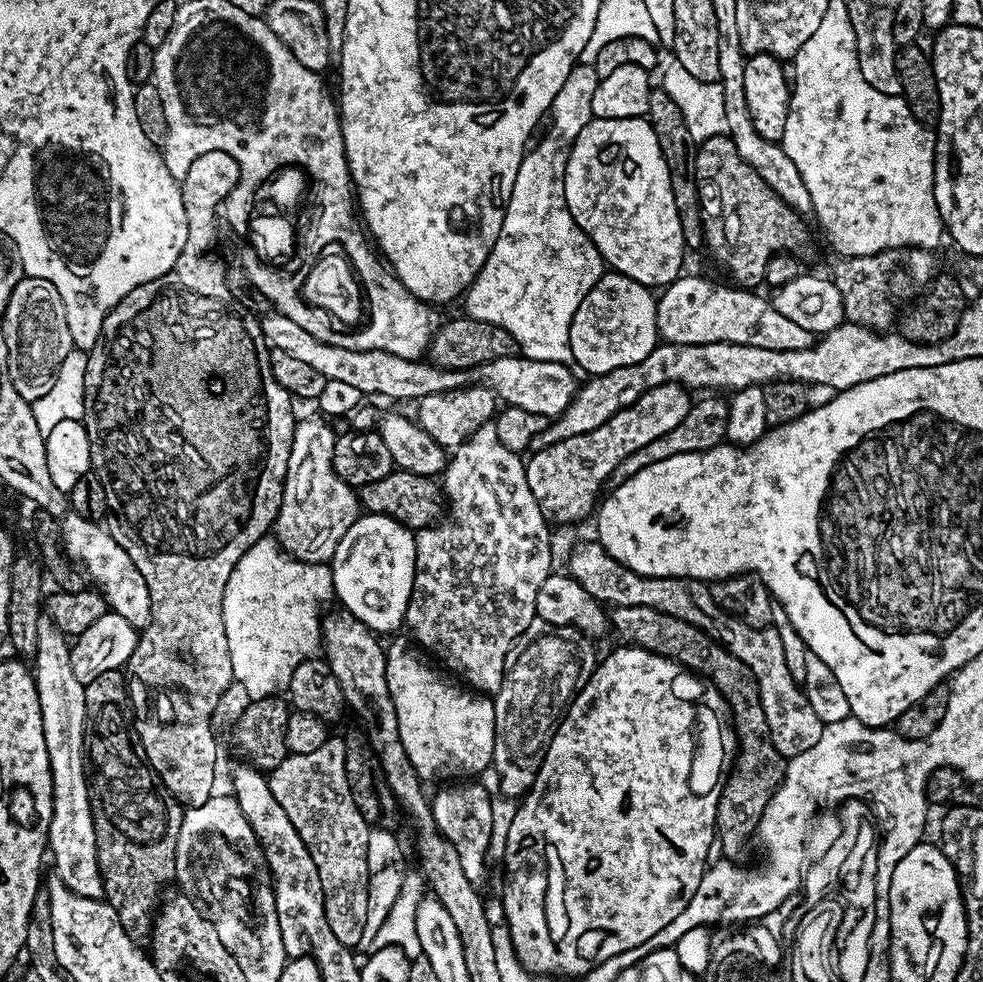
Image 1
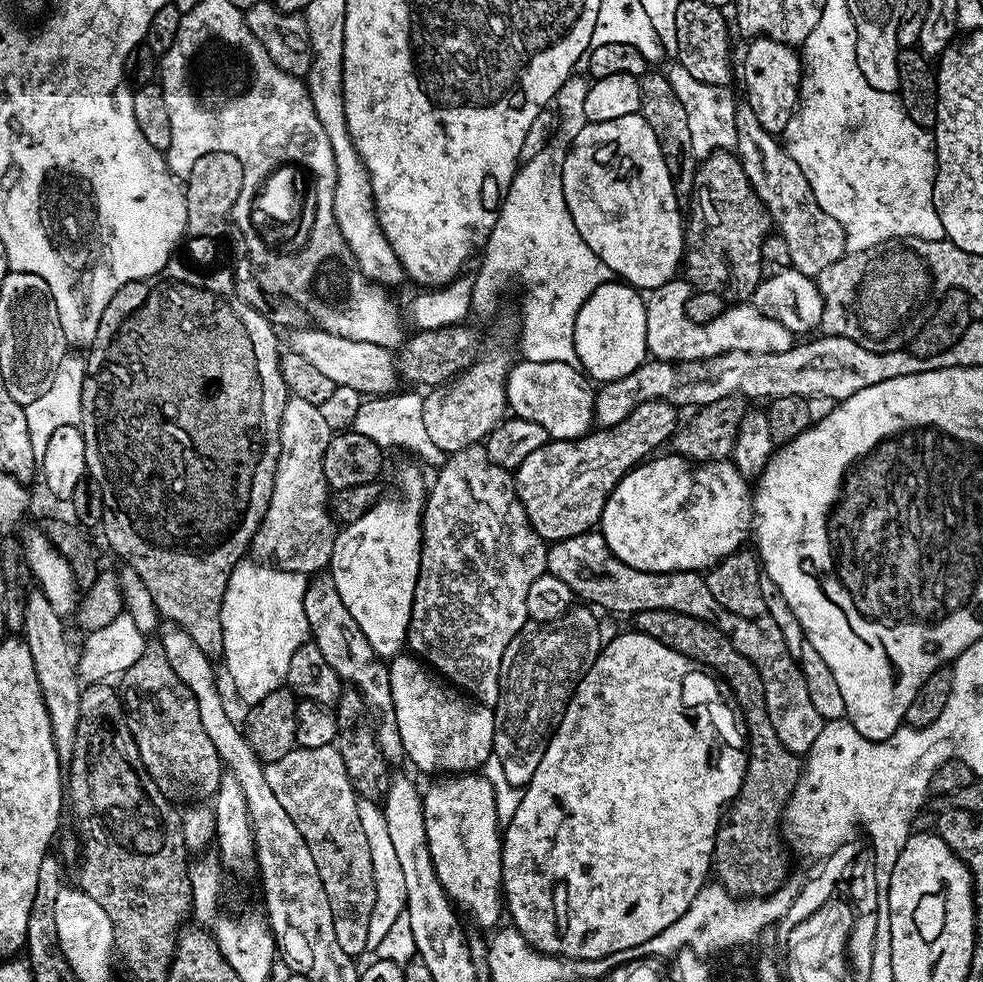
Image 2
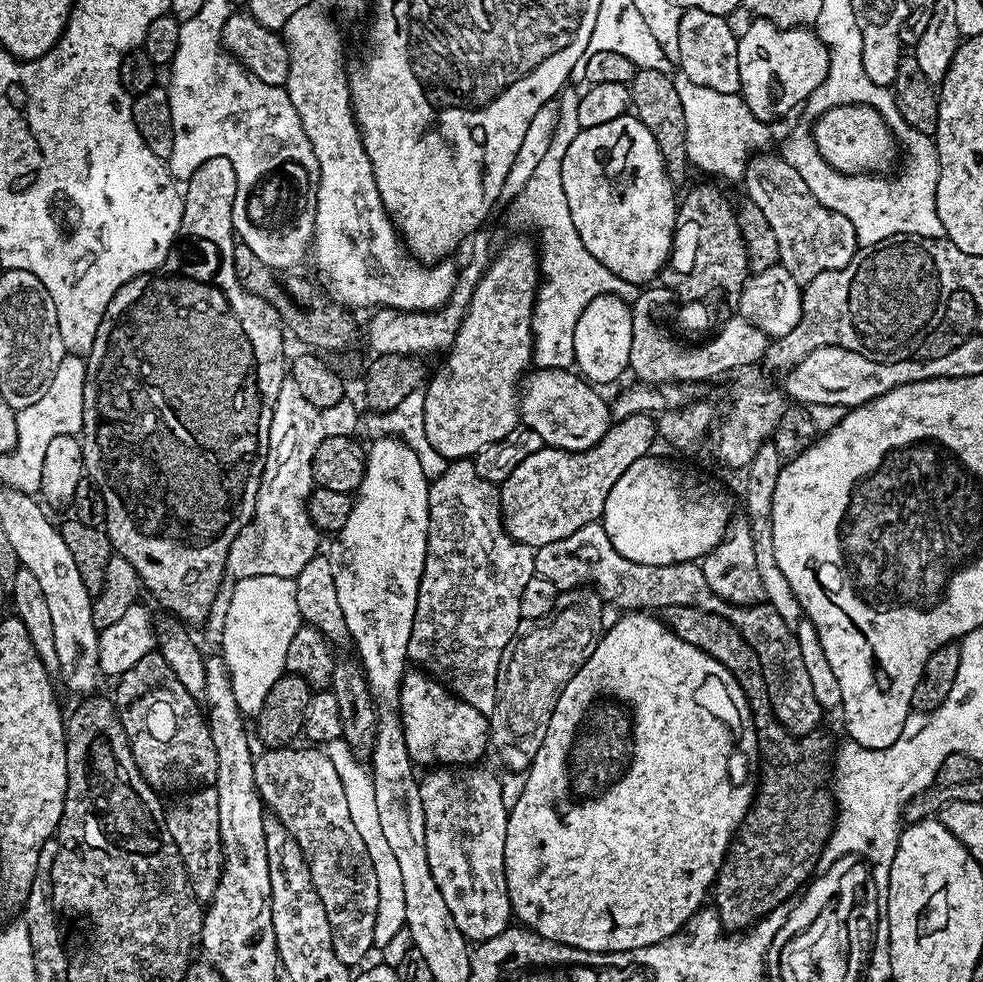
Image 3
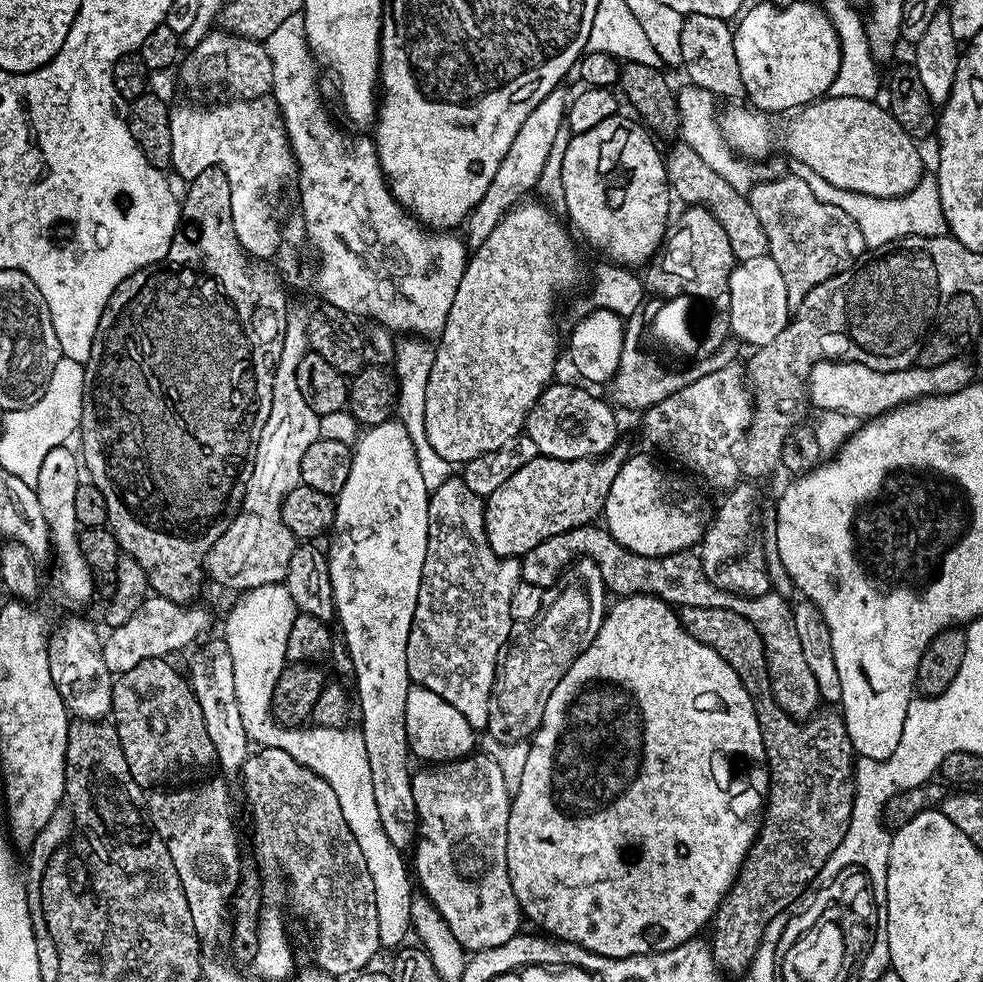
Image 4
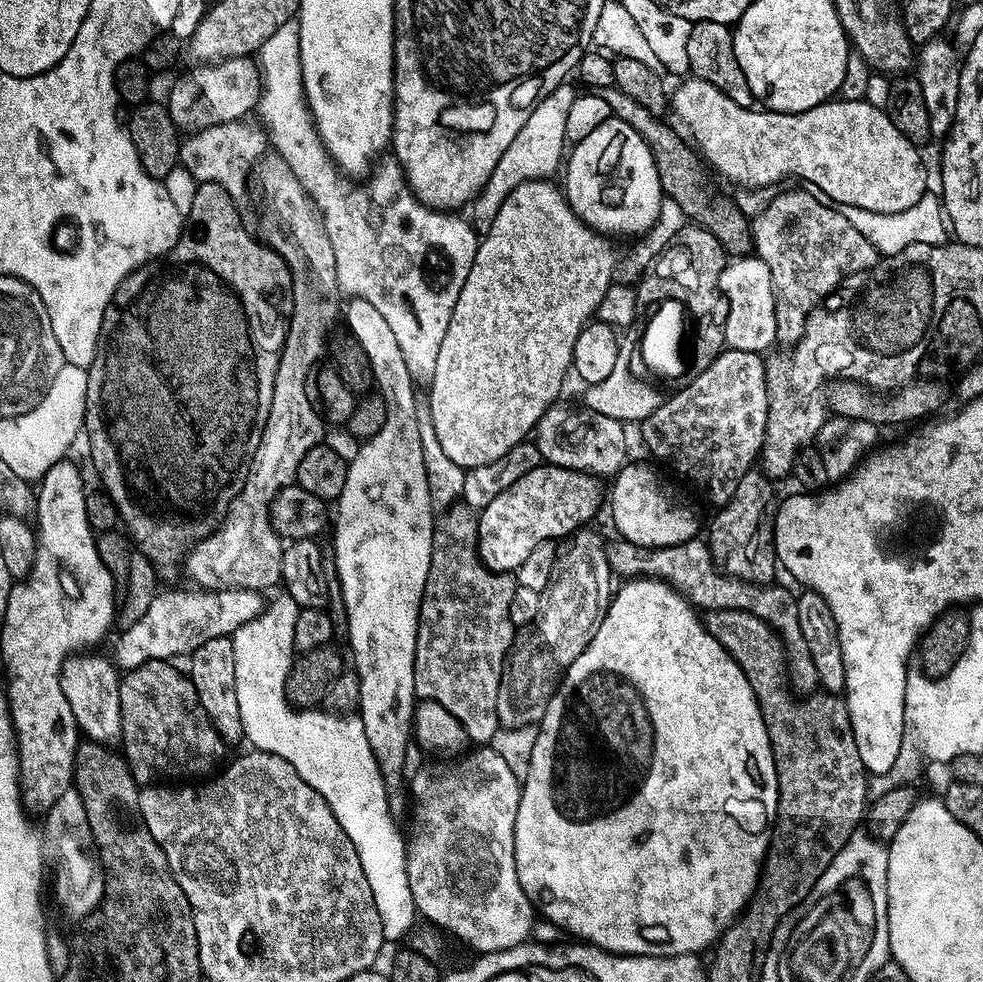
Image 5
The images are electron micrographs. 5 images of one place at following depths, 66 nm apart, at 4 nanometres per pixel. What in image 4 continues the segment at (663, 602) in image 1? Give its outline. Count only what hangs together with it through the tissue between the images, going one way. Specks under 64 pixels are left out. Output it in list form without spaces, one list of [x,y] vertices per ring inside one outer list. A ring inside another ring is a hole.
[[[595,523],[583,524],[581,528],[538,542],[538,546],[534,546],[534,550],[530,550],[520,560],[523,583],[548,590],[563,564],[568,566],[577,558],[584,557],[595,561],[602,570],[605,589],[609,593],[617,592],[617,597],[657,596],[673,606],[734,610],[734,614],[742,614],[742,618],[753,624],[762,638],[768,658],[772,693],[778,706],[782,706],[786,714],[801,722],[817,715],[822,704],[818,694],[818,682],[814,679],[810,666],[806,666],[806,654],[802,654],[802,641],[798,638],[797,627],[794,626],[793,605],[785,597],[774,590],[761,596],[738,596],[735,592],[727,592],[710,582],[710,578],[706,578],[706,570],[702,568],[700,557],[695,551],[685,550],[669,556],[634,554],[617,542],[607,527],[596,527]]]

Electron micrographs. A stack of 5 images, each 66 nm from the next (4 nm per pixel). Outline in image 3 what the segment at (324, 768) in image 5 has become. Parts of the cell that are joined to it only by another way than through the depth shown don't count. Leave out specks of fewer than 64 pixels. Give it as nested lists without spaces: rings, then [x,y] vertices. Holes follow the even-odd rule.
[[[257,576],[236,580],[232,588],[232,601],[224,616],[224,649],[222,655],[228,663],[228,673],[234,686],[234,698],[240,701],[240,710],[252,718],[264,707],[270,686],[285,675],[286,650],[290,638],[301,626],[296,601],[296,581],[277,576]],[[347,746],[329,747],[327,753],[334,762],[334,768],[338,770],[338,778],[342,778],[342,790],[346,790],[346,802],[350,804],[350,819],[354,821],[354,830],[362,834],[362,842],[366,842],[370,862],[374,862],[374,874],[378,877],[378,918],[374,918],[374,945],[381,950],[392,937],[405,931],[406,928],[406,897],[402,890],[402,866],[398,866],[398,861],[390,851],[390,845],[386,842],[378,818],[378,805],[374,799],[374,782],[369,765],[365,761],[357,760]]]

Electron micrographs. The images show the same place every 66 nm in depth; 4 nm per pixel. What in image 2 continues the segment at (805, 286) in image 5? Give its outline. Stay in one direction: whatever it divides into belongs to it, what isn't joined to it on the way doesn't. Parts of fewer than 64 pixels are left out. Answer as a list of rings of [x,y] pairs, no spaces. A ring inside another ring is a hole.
[[[747,99],[736,101],[737,142],[734,149],[742,170],[746,170],[746,178],[750,186],[763,202],[775,231],[786,242],[790,250],[790,262],[802,274],[813,278],[819,276],[826,266],[834,266],[838,258],[846,255],[846,234],[830,214],[818,206],[814,194],[810,190],[810,182],[806,182],[806,174],[790,158],[783,143],[773,133],[766,131],[754,110],[750,110]]]

